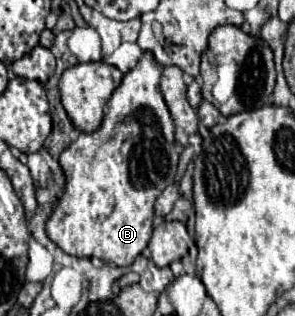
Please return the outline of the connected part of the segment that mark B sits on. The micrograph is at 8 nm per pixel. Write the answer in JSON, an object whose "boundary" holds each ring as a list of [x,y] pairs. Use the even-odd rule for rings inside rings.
{"boundary":[[[142,52],[136,66],[122,78],[120,86],[108,100],[108,110],[100,128],[90,134],[78,134],[78,138],[60,154],[60,166],[66,182],[50,218],[46,220],[46,234],[66,254],[76,258],[98,258],[114,266],[128,266],[148,246],[156,196],[174,180],[178,164],[174,122],[160,94],[160,74],[162,66],[156,64],[152,52]]]}

